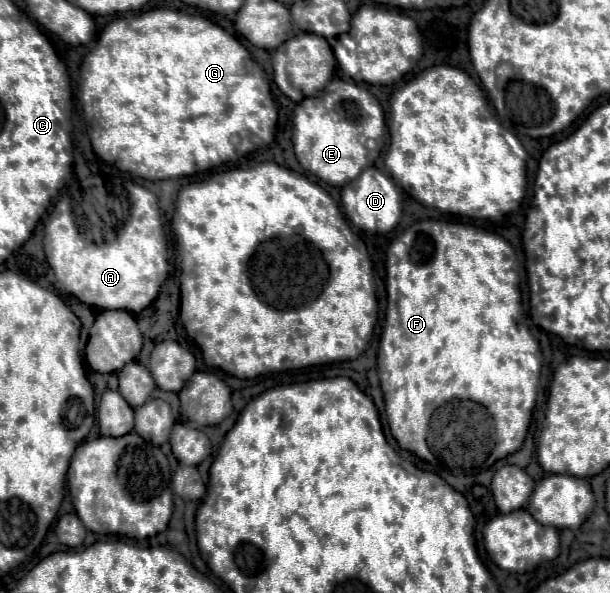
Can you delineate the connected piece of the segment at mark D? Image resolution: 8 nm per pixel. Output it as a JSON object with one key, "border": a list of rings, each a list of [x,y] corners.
{"border":[[[365,168],[359,178],[351,180],[341,190],[341,202],[347,218],[353,222],[353,226],[365,230],[365,232],[379,232],[387,234],[391,232],[401,218],[401,194],[391,178],[387,178],[377,168]]]}

